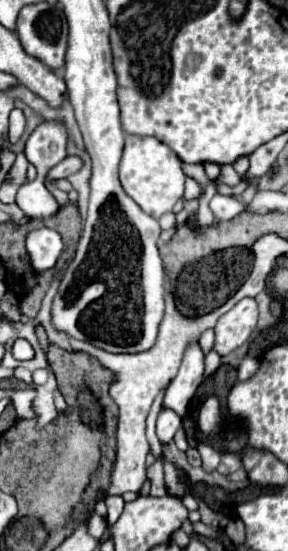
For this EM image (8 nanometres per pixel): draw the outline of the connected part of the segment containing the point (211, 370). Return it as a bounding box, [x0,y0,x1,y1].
[205,350,221,378]

